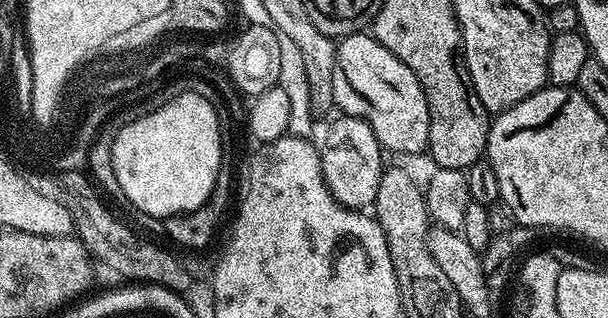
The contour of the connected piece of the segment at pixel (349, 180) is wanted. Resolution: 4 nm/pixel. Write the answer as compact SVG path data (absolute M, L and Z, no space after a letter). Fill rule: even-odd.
M341 114L339 118L333 121L332 128L324 139L324 147L322 143L319 148L324 180L330 193L342 206L353 209L371 208L376 201L378 181L382 181L386 166L385 152L374 129L370 129L365 119L345 114Z

